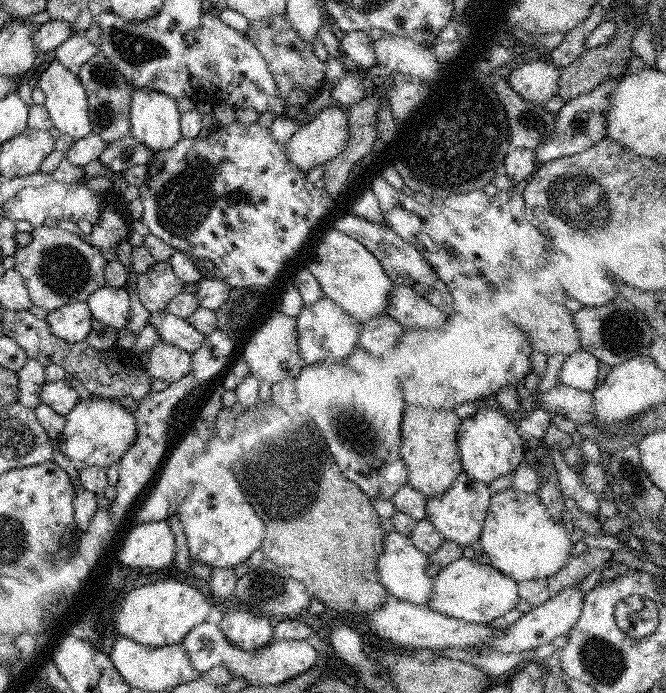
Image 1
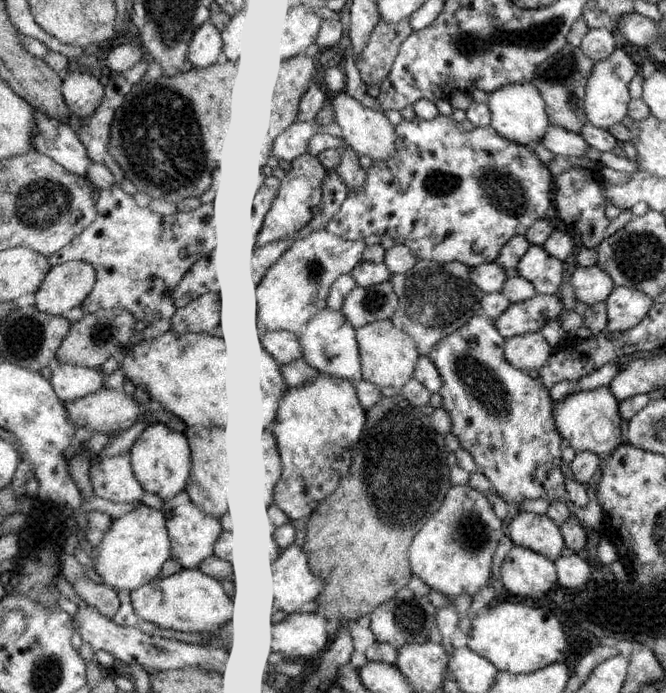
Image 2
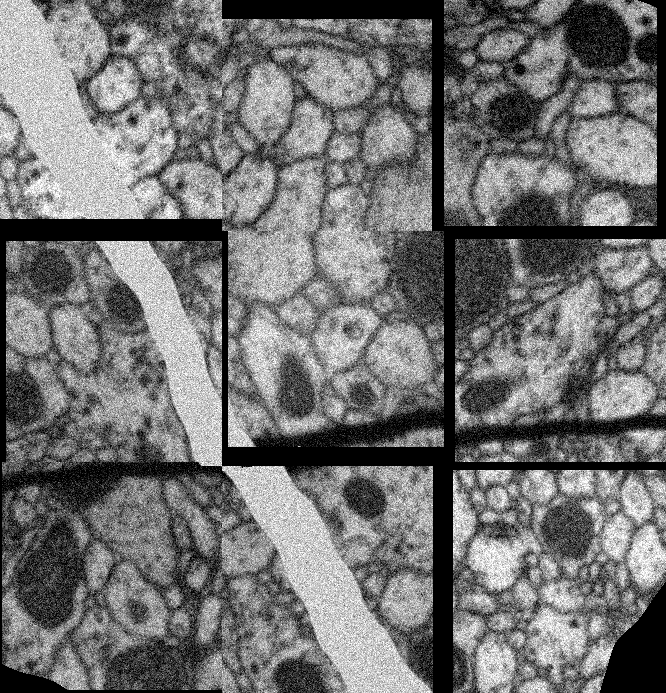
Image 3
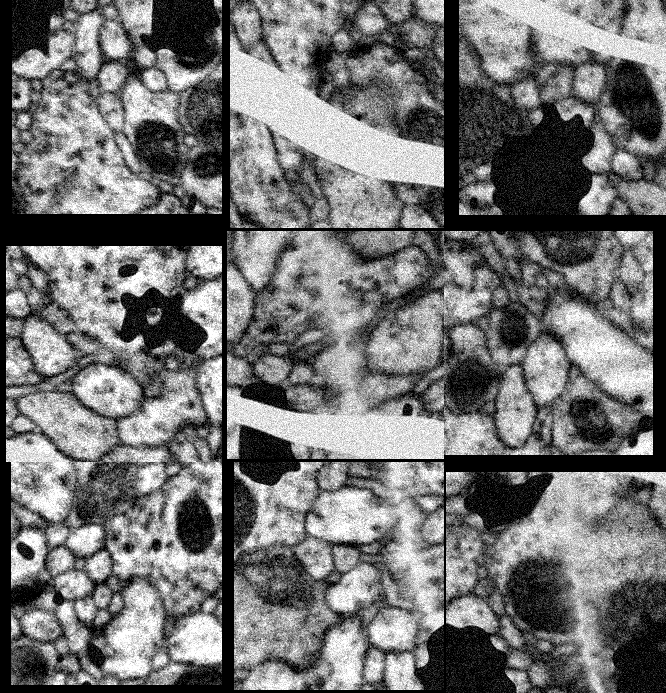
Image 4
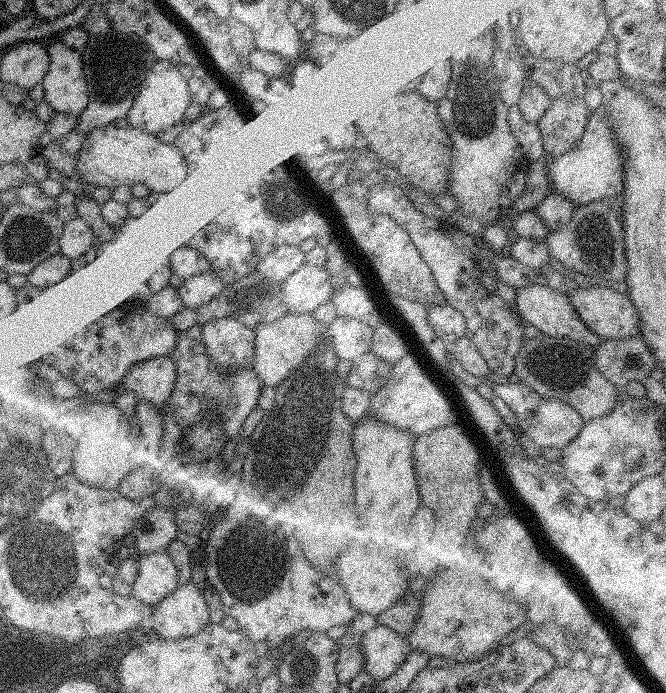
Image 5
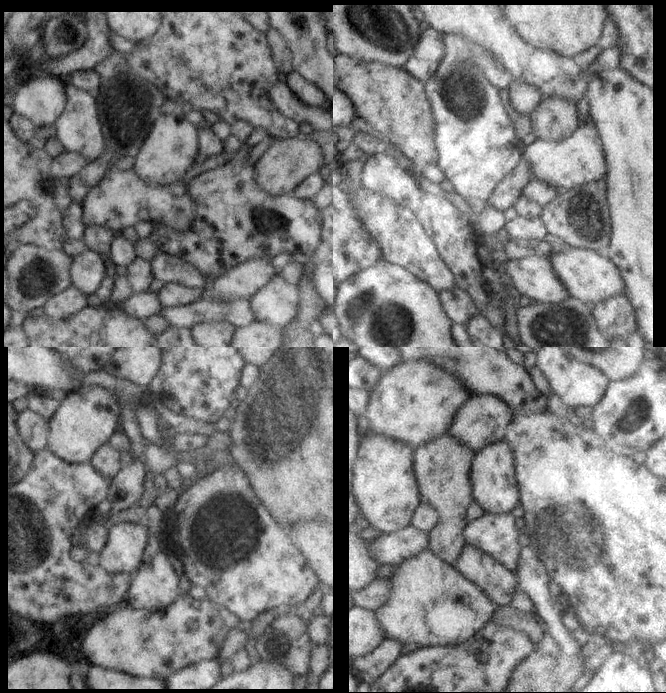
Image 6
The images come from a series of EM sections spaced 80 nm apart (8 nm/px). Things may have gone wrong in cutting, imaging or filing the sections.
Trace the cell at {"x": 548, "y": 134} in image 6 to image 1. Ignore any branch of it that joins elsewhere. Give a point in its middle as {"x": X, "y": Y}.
{"x": 537, "y": 81}

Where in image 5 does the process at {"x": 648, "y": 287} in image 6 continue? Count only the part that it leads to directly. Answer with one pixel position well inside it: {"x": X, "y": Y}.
{"x": 665, "y": 277}

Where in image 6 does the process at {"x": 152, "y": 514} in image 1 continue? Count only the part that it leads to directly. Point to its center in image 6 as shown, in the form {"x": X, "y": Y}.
{"x": 124, "y": 554}

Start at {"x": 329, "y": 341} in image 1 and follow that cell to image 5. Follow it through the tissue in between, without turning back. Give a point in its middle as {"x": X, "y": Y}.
{"x": 352, "y": 340}

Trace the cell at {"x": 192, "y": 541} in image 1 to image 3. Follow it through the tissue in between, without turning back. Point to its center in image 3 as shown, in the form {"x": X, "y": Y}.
{"x": 523, "y": 198}

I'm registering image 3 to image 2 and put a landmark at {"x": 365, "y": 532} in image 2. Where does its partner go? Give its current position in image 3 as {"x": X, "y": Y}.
{"x": 420, "y": 205}

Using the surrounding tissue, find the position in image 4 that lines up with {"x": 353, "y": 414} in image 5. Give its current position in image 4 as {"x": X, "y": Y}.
{"x": 514, "y": 81}

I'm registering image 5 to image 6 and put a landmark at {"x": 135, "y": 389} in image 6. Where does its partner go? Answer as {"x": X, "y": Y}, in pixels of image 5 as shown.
{"x": 145, "y": 410}

